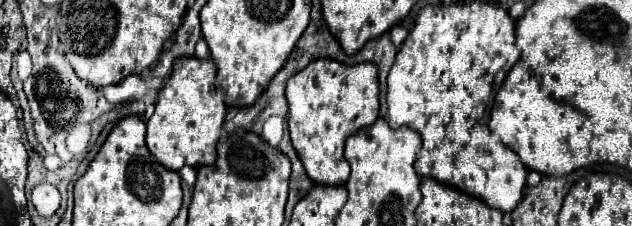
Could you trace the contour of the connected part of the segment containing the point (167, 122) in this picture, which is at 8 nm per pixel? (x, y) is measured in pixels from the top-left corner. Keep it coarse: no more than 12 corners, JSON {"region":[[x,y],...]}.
{"region":[[178,58],[146,122],[168,170],[216,162],[212,60]]}

